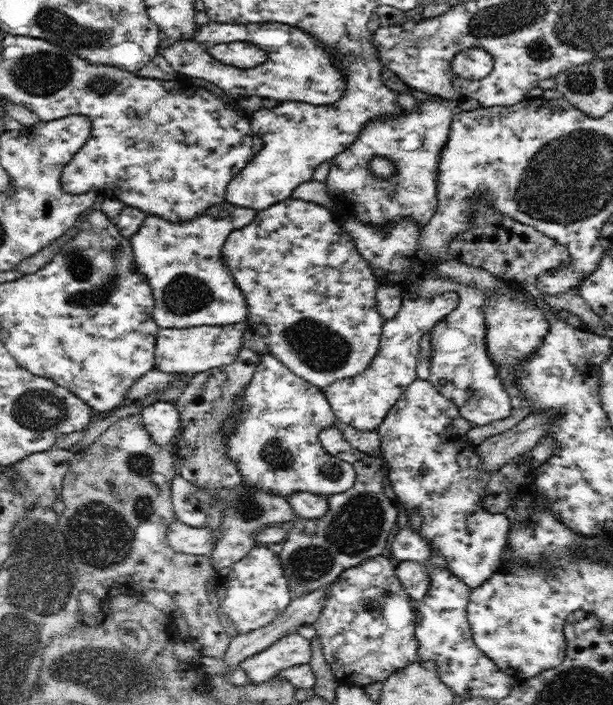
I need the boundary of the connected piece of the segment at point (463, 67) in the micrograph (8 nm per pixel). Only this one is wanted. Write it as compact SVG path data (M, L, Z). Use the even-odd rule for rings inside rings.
M466 48L458 52L451 63L451 72L462 79L486 78L494 68L494 59L481 48Z

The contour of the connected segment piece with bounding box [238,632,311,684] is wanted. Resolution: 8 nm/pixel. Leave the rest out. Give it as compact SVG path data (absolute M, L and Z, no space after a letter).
M296 632L283 636L238 666L246 673L249 684L262 684L281 670L297 664L309 664L310 655L310 639Z

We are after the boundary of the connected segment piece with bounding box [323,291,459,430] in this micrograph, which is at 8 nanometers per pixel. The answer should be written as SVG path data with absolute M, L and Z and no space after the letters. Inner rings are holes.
M418 291L401 293L402 304L398 312L383 322L377 355L357 375L335 380L323 393L331 404L334 414L356 429L374 430L382 424L386 413L402 396L406 387L417 379L416 366L420 358L420 342L426 332L457 308L459 294L446 291L433 297L422 297Z

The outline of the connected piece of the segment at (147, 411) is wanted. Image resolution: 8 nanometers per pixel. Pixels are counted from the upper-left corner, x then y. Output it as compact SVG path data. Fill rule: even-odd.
M156 400L141 411L143 427L158 446L170 448L182 428L175 405L174 402Z

